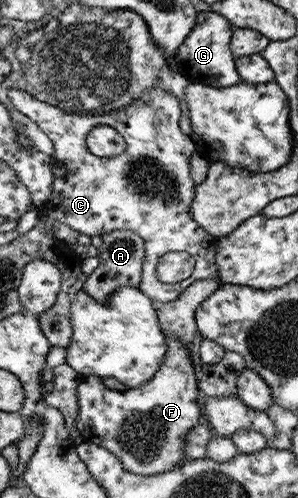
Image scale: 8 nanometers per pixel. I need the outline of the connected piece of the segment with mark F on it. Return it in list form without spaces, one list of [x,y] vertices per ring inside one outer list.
[[[166,336],[166,341],[170,349],[165,363],[162,364],[161,371],[143,387],[128,389],[126,392],[114,391],[104,385],[102,378],[93,375],[78,377],[79,418],[76,420],[76,427],[84,438],[83,441],[110,449],[122,460],[126,470],[135,474],[161,474],[183,465],[183,461],[188,457],[186,435],[197,427],[199,419],[199,389],[191,352],[179,338]]]

